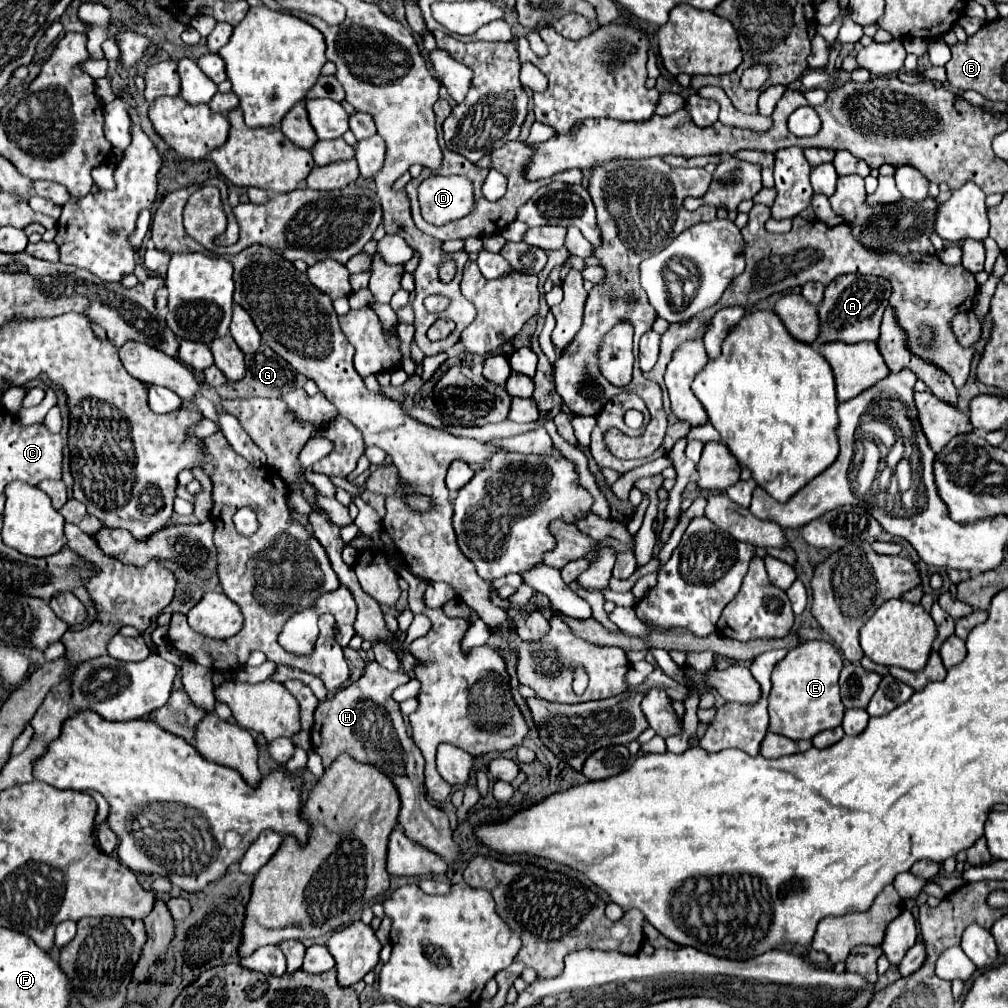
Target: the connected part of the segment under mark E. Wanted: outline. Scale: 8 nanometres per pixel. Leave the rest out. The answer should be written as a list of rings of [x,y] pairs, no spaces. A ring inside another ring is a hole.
[[[805,641],[791,649],[773,669],[773,687],[769,693],[769,731],[801,741],[813,739],[813,735],[821,731],[839,727],[845,713],[837,683],[841,669],[843,659],[827,641]]]

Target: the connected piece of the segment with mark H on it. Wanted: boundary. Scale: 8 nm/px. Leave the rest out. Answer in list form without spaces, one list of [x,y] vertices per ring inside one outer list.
[[[377,661],[367,663],[365,673],[359,681],[351,683],[347,689],[337,691],[333,699],[325,699],[317,705],[311,741],[313,749],[321,755],[325,767],[329,767],[339,753],[347,751],[357,761],[373,763],[383,773],[387,773],[393,779],[401,797],[399,823],[405,835],[415,843],[427,847],[429,851],[441,855],[447,863],[453,863],[459,857],[461,847],[453,839],[447,815],[427,799],[425,759],[405,729],[399,703],[391,697],[391,693],[399,685],[405,685],[409,679],[411,677],[405,671],[389,671]]]

